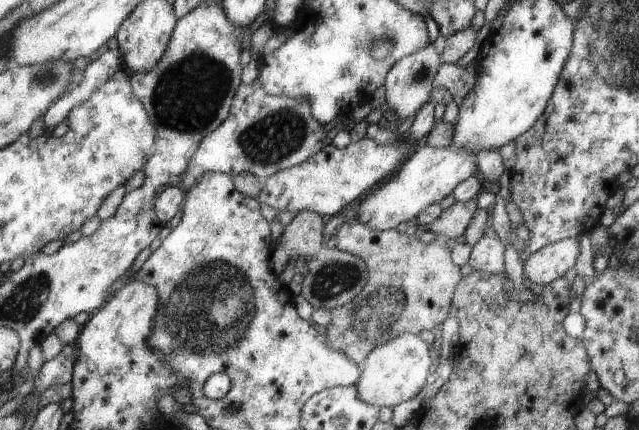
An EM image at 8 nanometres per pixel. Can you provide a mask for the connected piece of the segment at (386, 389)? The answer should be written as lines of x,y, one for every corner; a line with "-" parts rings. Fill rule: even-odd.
401,334
375,348
367,356
367,364
362,366
362,376
359,376
355,384
359,398
369,406
392,409
397,404
417,396
434,370
429,348
431,345
419,334

